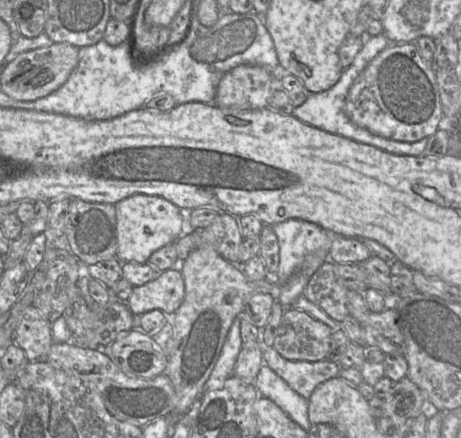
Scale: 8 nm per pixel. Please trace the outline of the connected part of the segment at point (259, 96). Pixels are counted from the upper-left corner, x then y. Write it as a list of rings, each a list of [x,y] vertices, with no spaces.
[[[239,65],[221,78],[214,99],[219,107],[256,110],[269,107],[280,78],[259,65]]]

